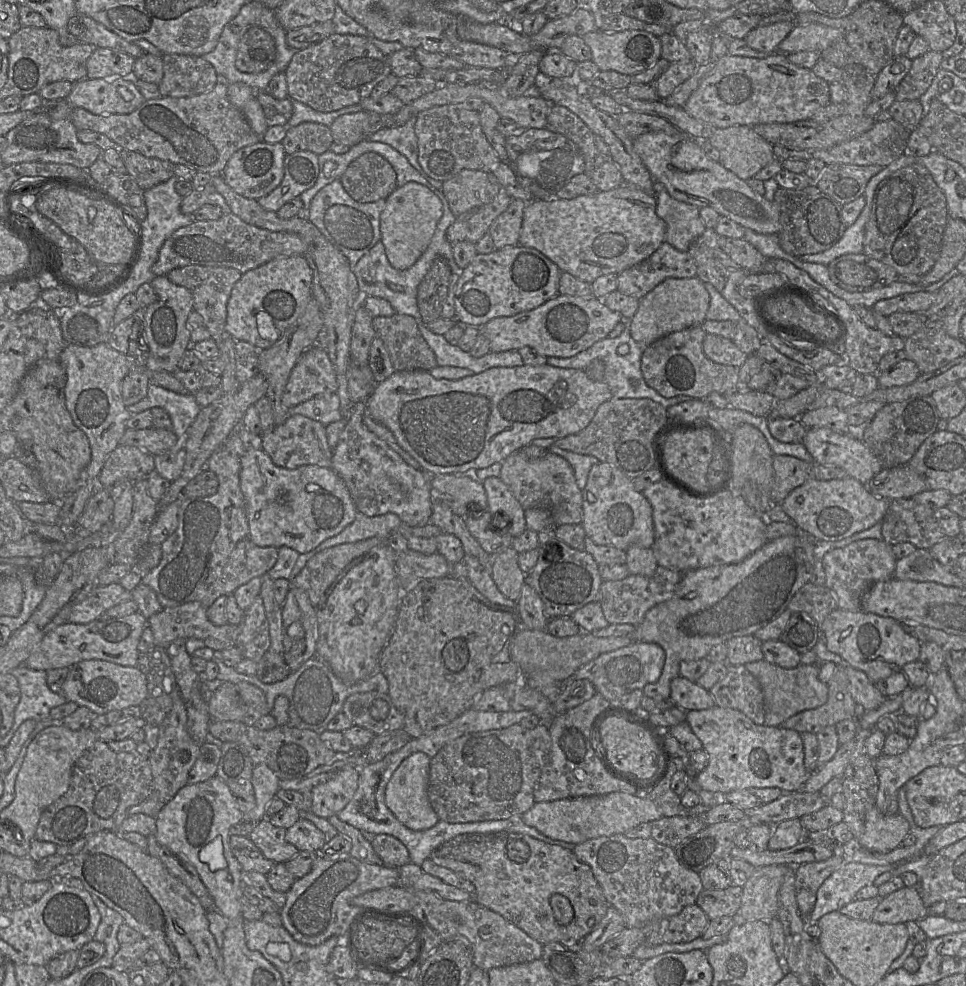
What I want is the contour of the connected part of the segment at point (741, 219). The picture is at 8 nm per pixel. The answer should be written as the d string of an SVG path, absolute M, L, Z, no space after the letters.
M648 132L634 139L633 149L654 180L675 199L698 207L711 207L744 228L760 234L780 231L779 212L774 201L759 195L748 183L719 162L706 156L699 141L684 133Z

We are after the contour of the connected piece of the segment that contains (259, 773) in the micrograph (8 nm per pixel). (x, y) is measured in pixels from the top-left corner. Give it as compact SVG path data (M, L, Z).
M265 764L255 765L251 782L255 792L256 806L250 812L250 823L266 817L266 808L279 789L279 777Z

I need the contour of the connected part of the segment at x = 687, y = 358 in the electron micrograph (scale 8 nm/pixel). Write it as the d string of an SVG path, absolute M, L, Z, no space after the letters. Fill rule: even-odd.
M693 326L649 344L640 362L646 384L665 398L689 396L692 399L706 399L711 392L728 394L740 388L740 367L715 363L703 353L702 343L706 334L701 326Z

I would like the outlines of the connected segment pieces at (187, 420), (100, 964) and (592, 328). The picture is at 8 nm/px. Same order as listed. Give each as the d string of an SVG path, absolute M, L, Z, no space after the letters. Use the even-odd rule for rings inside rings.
M154 383L149 385L147 395L128 409L135 414L153 407L161 407L169 413L172 431L181 439L186 437L201 410L193 394L178 394Z
M97 896L92 897L101 915L101 921L93 940L101 942L105 946L105 954L97 962L91 964L91 967L95 970L112 966L113 957L120 948L117 933L120 926L125 922L117 911L108 907L100 898Z
M558 294L542 305L509 317L498 317L478 328L489 341L491 352L530 347L545 357L569 358L607 338L623 316L611 311L601 299Z

